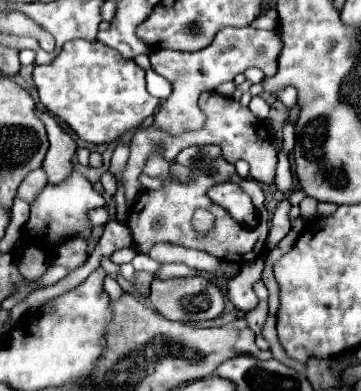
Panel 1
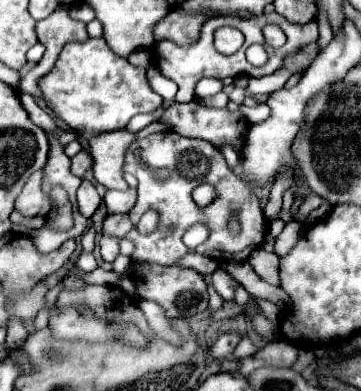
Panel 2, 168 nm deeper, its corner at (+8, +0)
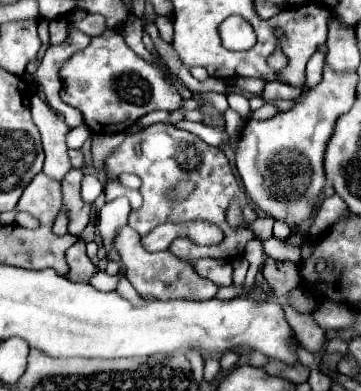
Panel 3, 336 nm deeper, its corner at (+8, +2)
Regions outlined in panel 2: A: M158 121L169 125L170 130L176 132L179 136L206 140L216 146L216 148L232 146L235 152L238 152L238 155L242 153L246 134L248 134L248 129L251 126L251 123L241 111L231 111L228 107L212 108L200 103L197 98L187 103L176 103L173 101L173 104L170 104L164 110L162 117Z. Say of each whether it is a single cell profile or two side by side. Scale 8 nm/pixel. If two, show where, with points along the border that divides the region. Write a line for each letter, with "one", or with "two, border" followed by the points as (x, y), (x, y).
A: one

